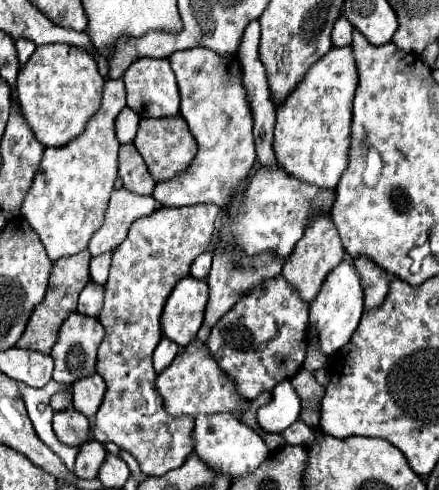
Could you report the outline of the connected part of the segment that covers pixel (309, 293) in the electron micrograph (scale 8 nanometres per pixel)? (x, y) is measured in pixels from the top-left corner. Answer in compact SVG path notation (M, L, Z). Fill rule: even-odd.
M318 215L310 221L310 225L306 227L304 231L304 237L296 243L296 249L292 251L292 255L288 257L288 261L284 261L284 267L282 267L282 277L292 283L300 297L304 301L312 301L318 291L320 291L320 285L324 281L324 277L344 259L344 247L342 247L342 241L338 237L338 231L332 223L330 217L326 215Z

